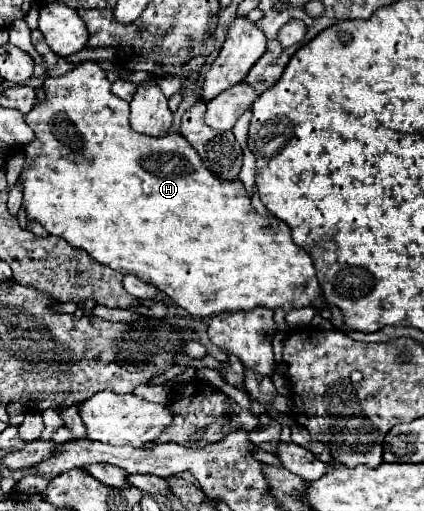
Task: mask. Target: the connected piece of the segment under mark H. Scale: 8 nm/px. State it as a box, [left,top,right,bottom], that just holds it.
[17,62,321,318]

